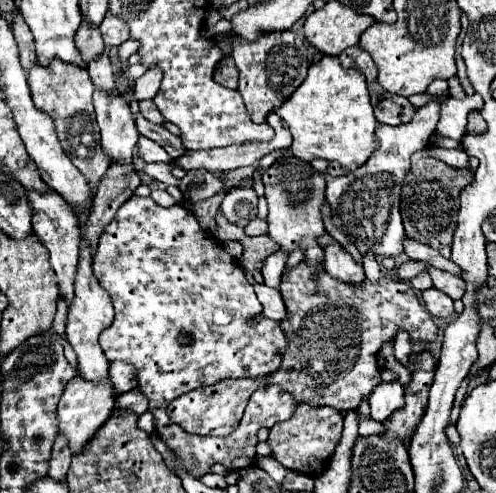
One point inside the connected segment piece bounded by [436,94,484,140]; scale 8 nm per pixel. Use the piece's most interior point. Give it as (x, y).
(452, 124)

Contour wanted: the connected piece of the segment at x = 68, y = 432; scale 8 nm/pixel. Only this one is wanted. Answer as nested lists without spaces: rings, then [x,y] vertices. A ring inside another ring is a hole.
[[[76,374],[66,384],[60,404],[58,404],[58,422],[60,422],[58,428],[60,428],[60,434],[64,434],[70,440],[74,454],[84,450],[84,444],[88,444],[88,438],[92,438],[92,434],[110,418],[114,406],[116,406],[116,392],[114,392],[110,380],[94,384]]]

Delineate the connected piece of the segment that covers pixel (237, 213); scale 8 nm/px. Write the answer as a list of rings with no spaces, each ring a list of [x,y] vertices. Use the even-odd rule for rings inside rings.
[[[232,188],[226,194],[220,208],[224,216],[236,226],[248,226],[248,222],[252,222],[258,214],[256,204],[258,204],[258,196],[254,188]]]

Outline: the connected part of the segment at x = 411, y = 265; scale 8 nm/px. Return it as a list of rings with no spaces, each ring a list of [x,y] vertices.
[[[408,260],[404,264],[398,266],[398,278],[402,280],[410,280],[414,276],[418,276],[420,272],[424,272],[429,268],[429,265],[426,262]]]

